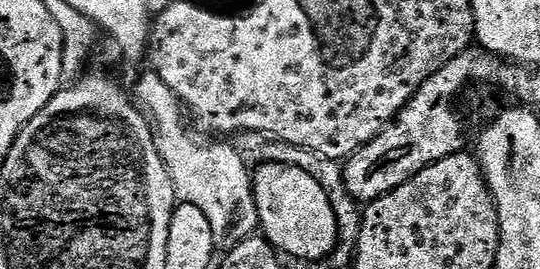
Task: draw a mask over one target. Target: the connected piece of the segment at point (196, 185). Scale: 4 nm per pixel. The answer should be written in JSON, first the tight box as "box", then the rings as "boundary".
{"box":[136,72,259,243],"boundary":[[[147,72],[138,82],[136,102],[148,115],[154,132],[154,143],[160,152],[160,160],[168,168],[168,176],[174,185],[174,196],[179,203],[187,202],[192,208],[200,208],[212,224],[215,243],[229,243],[230,233],[235,239],[251,237],[259,229],[252,170],[240,160],[233,145],[222,140],[214,140],[211,146],[201,146],[190,135],[188,127],[182,123],[184,107],[177,96],[160,80],[160,76]]]}

